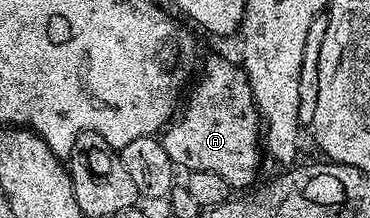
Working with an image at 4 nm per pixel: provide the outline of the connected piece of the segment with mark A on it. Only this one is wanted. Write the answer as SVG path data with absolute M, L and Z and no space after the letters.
M208 57L204 74L187 90L178 116L163 130L166 155L184 171L214 171L233 190L244 189L256 177L262 157L262 122L248 76L239 64L224 57Z

